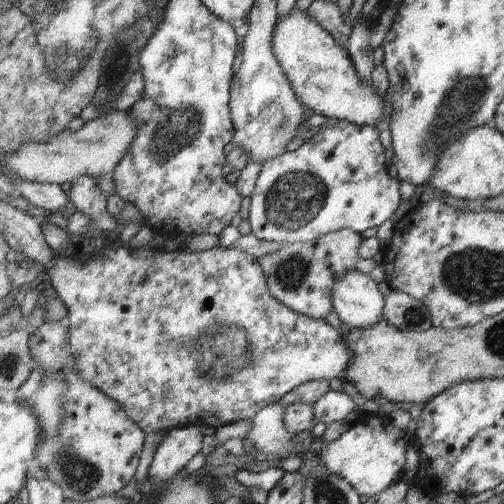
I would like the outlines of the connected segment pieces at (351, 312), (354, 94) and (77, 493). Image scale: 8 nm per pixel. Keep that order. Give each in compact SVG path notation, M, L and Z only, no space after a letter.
M355 269L347 271L342 278L335 280L332 285L330 302L340 324L357 331L374 326L384 319L382 314L384 298L377 284L373 283L367 274L359 273Z
M294 7L287 15L278 17L274 25L271 45L273 56L276 57L279 67L285 73L284 76L290 83L291 91L298 98L298 101L312 110L313 113L343 120L356 126L365 124L375 128L379 120L382 120L383 116L385 117L385 114L392 112L392 108L385 104L387 97L377 94L370 78L369 81L365 81L360 77L353 68L346 50L331 39L331 36L317 22L314 22L305 10L299 11Z
M67 320L57 323L44 323L31 334L30 350L34 361L41 367L41 383L30 399L44 424L43 443L40 443L35 468L41 466L47 472L47 478L59 484L64 496L76 502L87 502L101 496L124 494L133 486L135 472L141 460L145 435L141 428L127 416L115 400L109 399L101 390L84 382L70 354L69 325Z

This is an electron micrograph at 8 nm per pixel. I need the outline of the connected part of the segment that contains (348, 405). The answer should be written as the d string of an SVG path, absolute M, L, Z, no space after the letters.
M328 390L312 405L313 421L327 425L334 421L344 420L348 414L357 409L355 400L363 402L365 398L358 393L353 397L343 392Z

